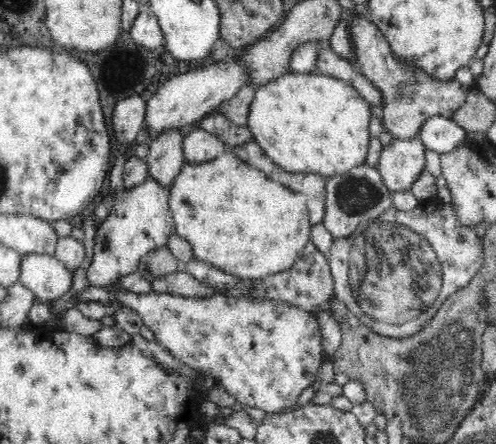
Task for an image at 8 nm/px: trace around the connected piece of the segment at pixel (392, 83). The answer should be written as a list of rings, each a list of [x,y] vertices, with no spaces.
[[[367,16],[349,18],[349,33],[352,34],[353,47],[357,58],[356,68],[369,79],[381,92],[385,99],[383,119],[384,130],[391,133],[393,139],[411,139],[418,137],[419,126],[433,115],[452,118],[454,112],[466,101],[467,87],[454,78],[437,81],[428,74],[406,66],[398,60],[390,50],[390,44],[385,35],[370,22]]]

